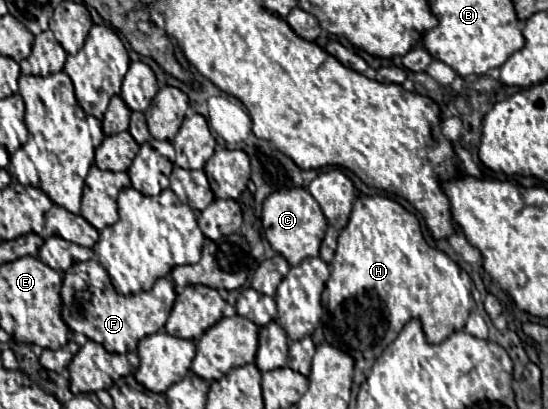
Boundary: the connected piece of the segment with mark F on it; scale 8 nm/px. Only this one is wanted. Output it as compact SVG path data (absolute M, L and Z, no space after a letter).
M91 259L75 263L63 275L63 321L71 331L83 333L111 353L135 353L137 343L143 337L153 335L165 327L175 297L175 285L165 277L161 277L151 291L143 291L139 295L119 295L101 263Z

